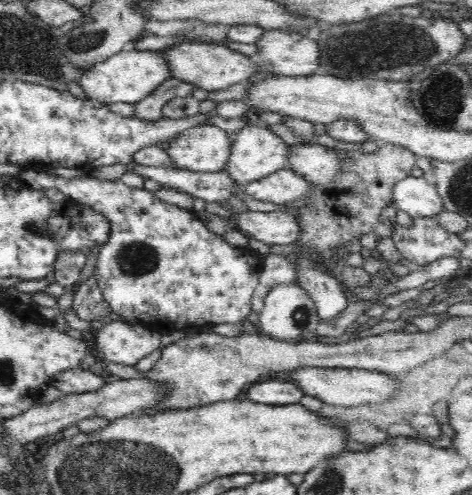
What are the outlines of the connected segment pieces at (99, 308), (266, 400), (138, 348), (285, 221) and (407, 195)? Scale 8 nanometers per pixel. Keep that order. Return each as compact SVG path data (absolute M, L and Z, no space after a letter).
M95 274L83 282L73 296L71 306L78 318L83 321L98 320L101 316L109 316L111 308L103 297Z
M277 378L252 385L246 390L246 398L250 401L274 406L296 404L304 395L292 381Z
M113 320L93 332L96 348L108 362L135 366L141 358L160 348L161 333L140 324Z
M282 209L276 212L244 212L236 218L238 228L268 246L288 245L300 236L296 216Z
M408 176L394 185L394 203L410 217L435 218L444 210L437 188L424 177Z

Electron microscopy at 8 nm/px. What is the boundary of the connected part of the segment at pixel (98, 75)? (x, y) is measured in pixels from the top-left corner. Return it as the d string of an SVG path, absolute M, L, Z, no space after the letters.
M128 47L107 58L104 62L93 65L89 71L79 76L78 84L87 94L87 100L100 101L104 105L116 102L137 103L146 98L158 88L167 78L166 60L163 60L159 51L136 50Z

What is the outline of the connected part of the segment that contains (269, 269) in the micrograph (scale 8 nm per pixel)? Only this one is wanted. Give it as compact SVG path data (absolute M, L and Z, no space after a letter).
M270 253L263 262L258 287L252 293L251 311L259 315L264 306L266 293L272 287L285 282L298 282L296 267L289 262L288 257Z

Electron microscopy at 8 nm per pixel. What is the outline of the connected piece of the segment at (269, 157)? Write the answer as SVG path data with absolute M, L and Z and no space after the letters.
M257 122L240 129L235 141L231 144L230 156L225 168L227 176L245 186L249 182L260 180L278 170L286 169L287 155L290 154L291 147L286 145L286 141L274 133L274 130Z

